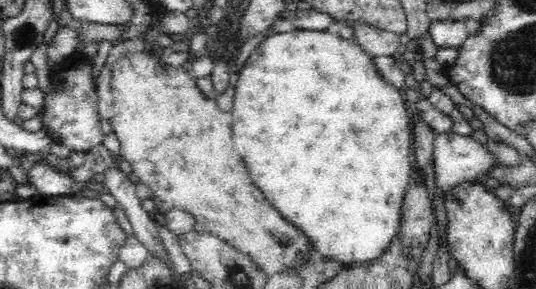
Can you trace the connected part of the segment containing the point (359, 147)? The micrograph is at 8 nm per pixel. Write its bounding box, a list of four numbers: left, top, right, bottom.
[231,29,413,269]

